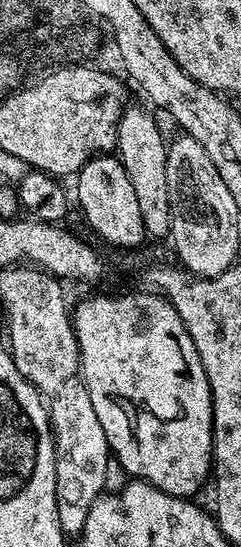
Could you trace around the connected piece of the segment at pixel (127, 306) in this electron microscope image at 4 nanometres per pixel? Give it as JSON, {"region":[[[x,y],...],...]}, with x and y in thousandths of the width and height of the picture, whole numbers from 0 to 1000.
{"region":[[[610,534],[614,537],[498,537],[485,545],[365,545],[353,552],[311,554],[307,565],[295,569],[299,598],[315,609],[324,622],[324,636],[332,638],[332,686],[349,691],[357,702],[357,717],[373,717],[373,739],[390,739],[390,753],[407,759],[407,775],[423,775],[423,790],[440,790],[440,804],[448,806],[448,821],[461,835],[481,837],[490,848],[506,852],[527,872],[548,878],[614,881],[631,888],[647,888],[672,899],[689,899],[726,910],[793,912],[797,903],[813,903],[846,888],[846,879],[867,879],[871,868],[888,859],[888,839],[880,835],[880,711],[871,709],[871,695],[855,695],[855,673],[838,673],[838,658],[822,651],[822,636],[805,636],[805,622],[788,622],[788,607],[772,607],[772,600],[755,592],[755,585],[739,578],[739,570],[680,547],[672,537],[643,534]]]}

